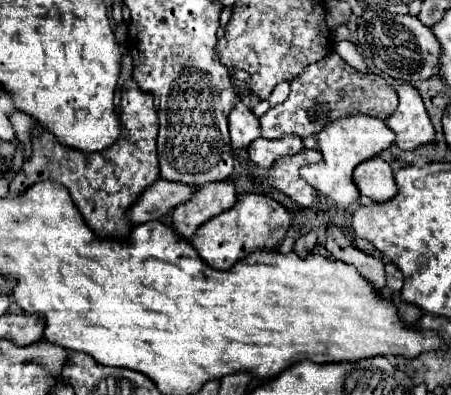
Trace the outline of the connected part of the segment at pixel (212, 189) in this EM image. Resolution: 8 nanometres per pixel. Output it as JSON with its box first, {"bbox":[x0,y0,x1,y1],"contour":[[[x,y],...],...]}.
{"bbox":[173,180,237,240],"contour":[[[233,180],[207,182],[199,186],[193,196],[179,204],[173,210],[173,228],[185,238],[191,240],[195,230],[209,218],[229,210],[237,202],[237,192]]]}

